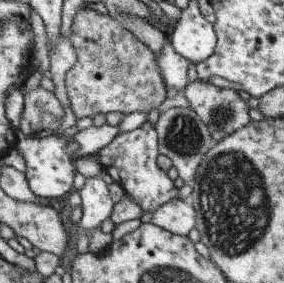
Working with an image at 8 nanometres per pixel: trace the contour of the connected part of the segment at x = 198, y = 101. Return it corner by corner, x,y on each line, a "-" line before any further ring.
197,79
184,87
190,107
208,126
212,139
220,141
237,129
248,125
249,106
246,96
234,89
221,89
207,81

